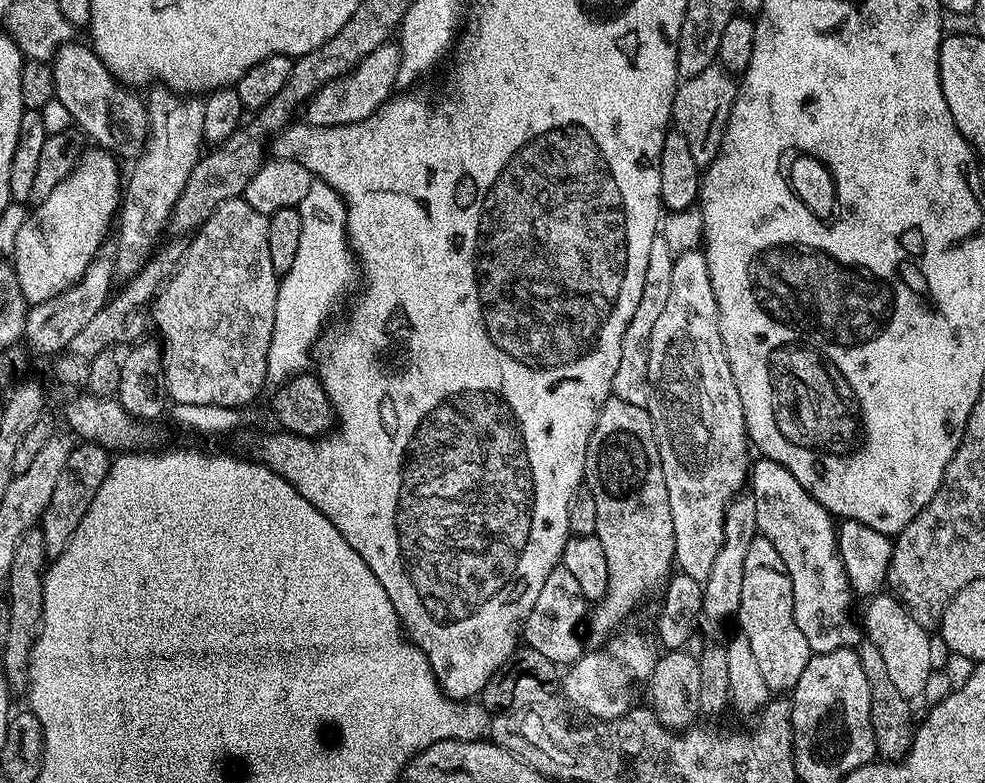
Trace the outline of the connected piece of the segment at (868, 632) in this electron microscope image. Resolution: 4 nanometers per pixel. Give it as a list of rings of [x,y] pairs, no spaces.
[[[879,593],[867,604],[869,606],[864,614],[864,624],[862,620],[863,631],[867,639],[872,640],[881,651],[886,670],[898,692],[909,700],[914,700],[925,690],[934,672],[930,664],[929,631],[918,626],[900,601],[889,593]]]

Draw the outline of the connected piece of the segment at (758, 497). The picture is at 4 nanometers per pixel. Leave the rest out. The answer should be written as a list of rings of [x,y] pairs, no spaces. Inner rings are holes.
[[[763,458],[757,461],[750,468],[750,495],[756,511],[756,527],[759,535],[774,542],[774,550],[778,550],[778,554],[782,554],[782,562],[786,562],[786,570],[794,586],[794,618],[798,622],[798,630],[802,630],[813,653],[833,652],[839,648],[855,649],[862,639],[862,632],[857,621],[856,624],[852,621],[854,593],[846,578],[846,570],[842,566],[842,558],[836,545],[837,525],[832,513],[826,511],[802,487],[798,478],[794,478],[794,474],[786,470],[786,466]]]

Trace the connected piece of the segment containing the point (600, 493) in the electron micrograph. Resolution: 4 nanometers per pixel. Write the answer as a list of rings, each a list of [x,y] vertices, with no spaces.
[[[609,398],[598,414],[598,422],[586,446],[586,466],[583,483],[594,498],[598,510],[596,537],[602,542],[606,583],[604,597],[591,609],[592,632],[596,636],[608,638],[625,623],[624,620],[640,602],[652,591],[663,589],[666,581],[673,575],[676,547],[674,546],[674,522],[670,518],[670,498],[666,494],[666,478],[662,478],[662,462],[656,445],[654,426],[647,408],[630,406]]]

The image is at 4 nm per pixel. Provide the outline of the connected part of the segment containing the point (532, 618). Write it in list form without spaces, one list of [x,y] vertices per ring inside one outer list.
[[[557,566],[550,570],[546,582],[542,582],[542,590],[538,590],[538,598],[534,602],[534,610],[524,620],[522,640],[525,645],[538,654],[550,658],[558,666],[571,666],[582,655],[580,640],[576,637],[576,631],[580,628],[580,619],[585,619],[586,601],[578,581],[570,575],[570,570]]]

